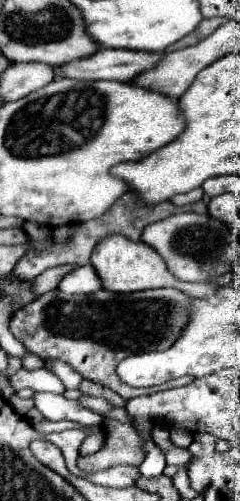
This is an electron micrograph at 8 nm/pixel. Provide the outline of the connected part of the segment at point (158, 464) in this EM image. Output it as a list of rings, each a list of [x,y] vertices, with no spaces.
[[[141,435],[141,437],[143,437],[143,443],[145,443],[145,449],[147,449],[145,461],[139,465],[141,475],[147,477],[147,479],[159,477],[163,473],[163,469],[165,469],[165,455],[161,453],[161,449],[155,443],[151,443],[151,441],[147,443],[145,441],[145,435]]]

